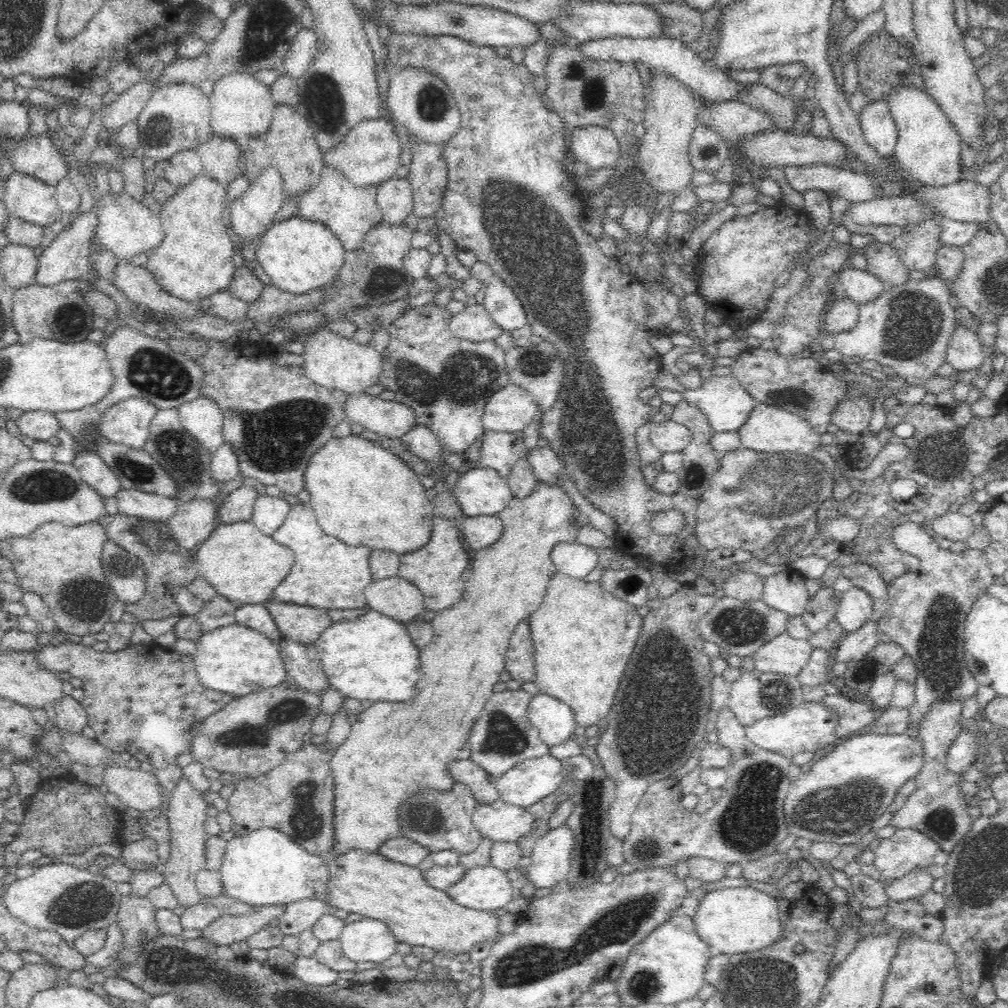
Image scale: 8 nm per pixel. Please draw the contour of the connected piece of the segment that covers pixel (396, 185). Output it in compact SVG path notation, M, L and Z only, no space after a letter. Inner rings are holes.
M394 175L378 185L377 203L383 220L390 225L401 225L413 213L413 192L410 181Z

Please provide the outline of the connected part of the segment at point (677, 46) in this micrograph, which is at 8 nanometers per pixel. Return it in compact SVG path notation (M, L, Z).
M610 37L600 40L589 40L577 43L582 49L587 60L598 60L599 62L622 62L628 64L644 63L650 70L664 72L670 77L676 78L685 84L696 98L703 104L723 103L738 101L739 94L747 87L739 82L732 81L724 70L711 66L704 61L702 56L697 56L689 46L686 46L677 38L660 37L631 39L628 37Z

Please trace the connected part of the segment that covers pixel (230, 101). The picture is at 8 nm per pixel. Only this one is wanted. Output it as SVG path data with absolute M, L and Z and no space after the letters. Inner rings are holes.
M234 72L224 75L218 79L209 99L211 129L217 135L234 140L242 135L250 139L264 136L269 131L275 111L271 87L253 74Z

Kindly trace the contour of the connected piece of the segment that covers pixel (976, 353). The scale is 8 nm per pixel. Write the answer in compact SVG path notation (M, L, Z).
M958 324L947 347L945 362L960 372L979 370L985 353L977 334Z

